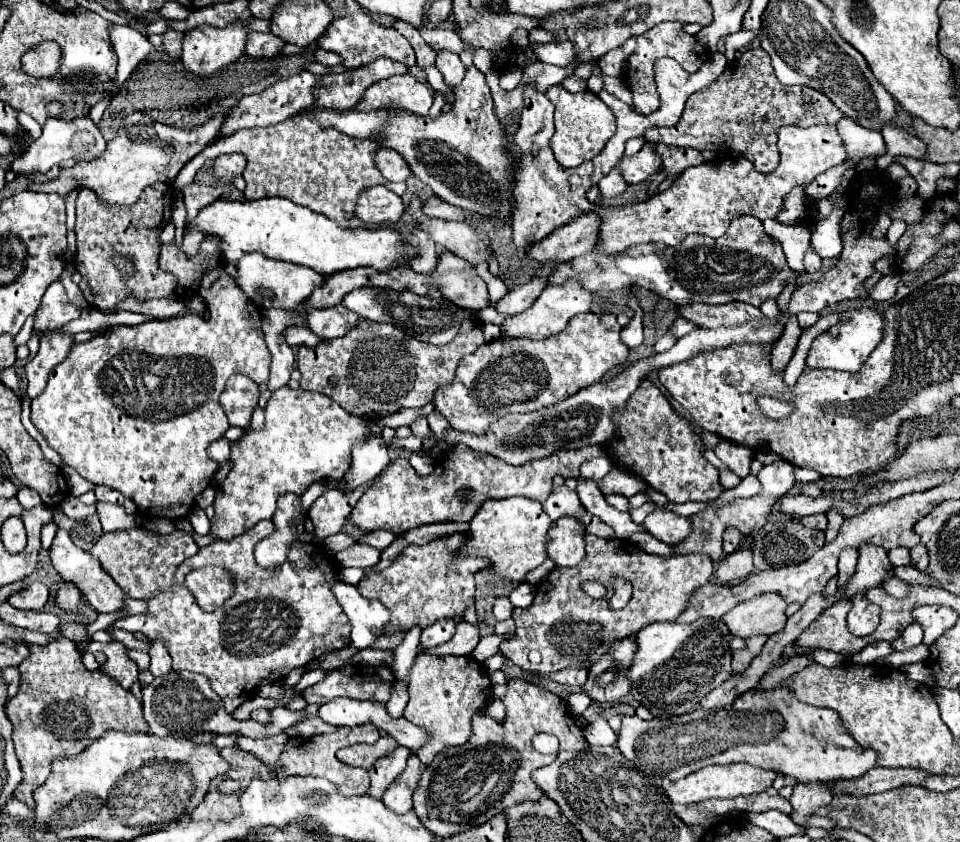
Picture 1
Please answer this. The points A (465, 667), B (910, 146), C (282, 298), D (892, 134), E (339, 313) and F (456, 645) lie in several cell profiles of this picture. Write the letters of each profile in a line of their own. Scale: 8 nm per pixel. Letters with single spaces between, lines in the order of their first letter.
A
B D
C
E
F

